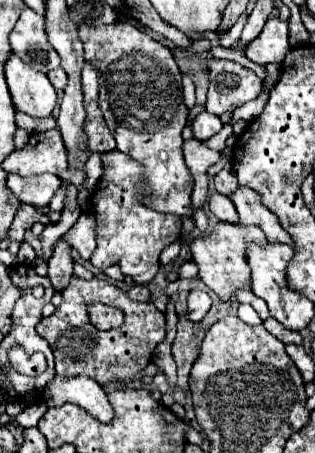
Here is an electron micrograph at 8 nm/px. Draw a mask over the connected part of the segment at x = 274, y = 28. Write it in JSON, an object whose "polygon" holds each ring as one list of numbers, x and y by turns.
{"polygon":[[276,16,270,18,260,36,246,46,246,56,258,64,270,64,270,62,280,64,288,54,288,50,290,50,288,22]]}

